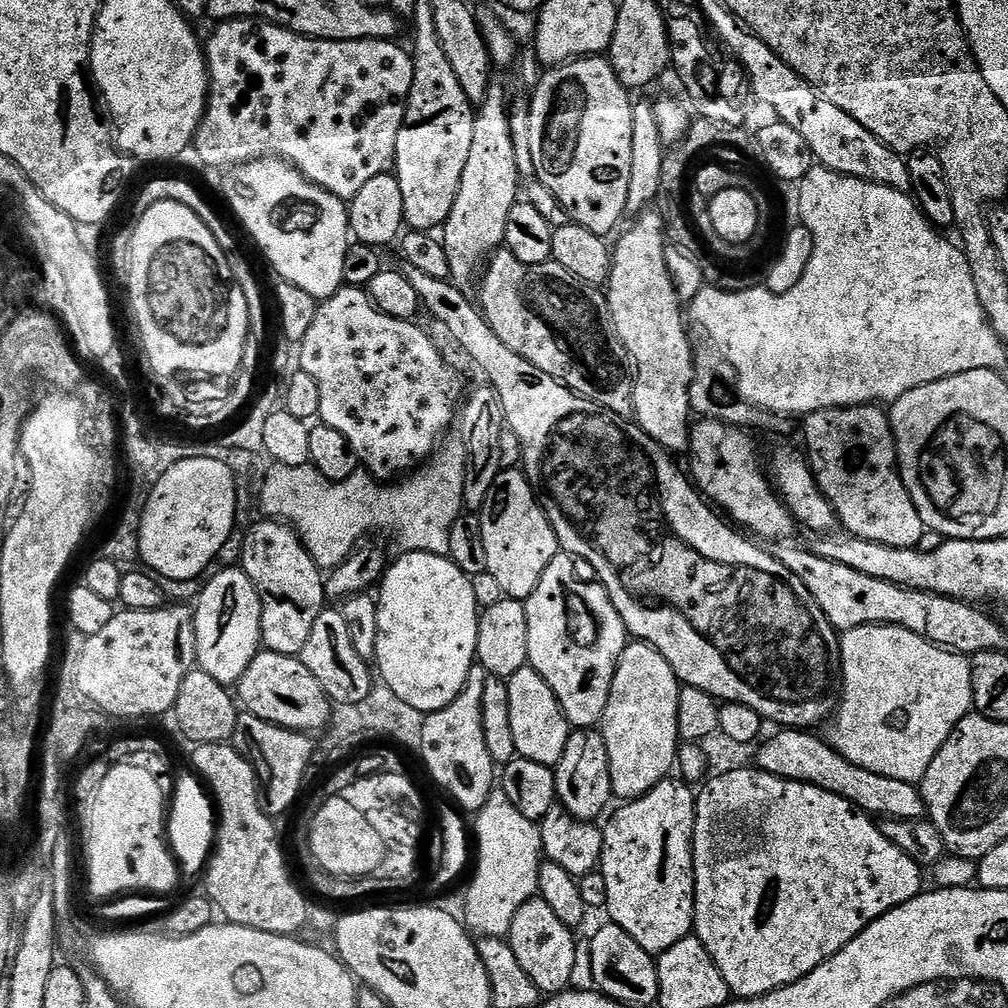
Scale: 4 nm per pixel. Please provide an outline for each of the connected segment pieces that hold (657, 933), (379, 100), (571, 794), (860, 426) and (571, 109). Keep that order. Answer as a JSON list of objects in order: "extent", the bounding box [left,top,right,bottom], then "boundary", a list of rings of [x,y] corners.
[{"extent":[598,778,696,954],"boundary":[[[676,778],[663,780],[642,798],[621,803],[620,809],[607,817],[608,825],[602,828],[604,841],[598,871],[606,878],[607,915],[612,915],[611,923],[622,926],[642,950],[653,954],[670,950],[674,942],[682,942],[693,931],[696,879],[692,869],[692,835],[696,798],[693,789],[687,787],[691,788]]]},{"extent":[194,18,412,202],"boundary":[[[245,18],[243,20],[225,20],[215,25],[212,37],[206,40],[206,59],[208,61],[208,103],[204,116],[196,131],[194,152],[208,168],[231,170],[240,164],[249,164],[252,160],[265,157],[287,160],[292,167],[299,170],[306,179],[319,188],[326,189],[339,200],[351,202],[370,182],[370,178],[385,175],[396,162],[396,139],[400,124],[404,120],[404,101],[412,85],[412,58],[392,40],[312,40],[308,36],[299,36],[289,28]]]},{"extent":[554,731,614,822],"boundary":[[[573,731],[554,771],[559,807],[566,809],[574,818],[589,822],[599,821],[599,816],[605,815],[604,807],[613,803],[614,797],[610,786],[610,758],[606,754],[606,742],[600,737],[599,731]]]},{"extent":[802,404,926,548],"boundary":[[[862,404],[854,408],[827,408],[826,410],[818,410],[817,412],[810,412],[802,420],[802,436],[804,432],[804,444],[808,447],[806,451],[806,459],[812,465],[812,475],[816,478],[816,484],[820,491],[823,492],[824,497],[832,502],[832,508],[836,512],[836,516],[841,522],[843,531],[850,536],[857,536],[863,540],[870,542],[878,542],[882,546],[894,546],[895,548],[918,548],[919,539],[926,531],[922,518],[918,514],[918,510],[914,506],[914,502],[910,498],[910,494],[906,490],[906,486],[902,482],[898,465],[896,463],[896,444],[892,441],[892,422],[887,411],[884,412],[880,406],[873,406],[871,404]]]},{"extent":[526,54,633,237],"boundary":[[[600,54],[557,64],[539,77],[536,86],[526,129],[529,132],[530,151],[538,183],[546,186],[546,190],[558,198],[560,205],[567,210],[571,223],[586,226],[586,230],[599,236],[611,237],[620,219],[626,216],[626,194],[630,188],[633,97],[628,97],[631,96],[629,89],[618,82],[607,59]]]}]

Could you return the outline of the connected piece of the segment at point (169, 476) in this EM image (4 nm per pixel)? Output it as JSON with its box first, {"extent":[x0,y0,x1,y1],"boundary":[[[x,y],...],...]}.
{"extent":[139,458,237,581],"boundary":[[[186,458],[170,465],[149,492],[140,513],[139,559],[165,581],[203,577],[207,568],[217,563],[226,538],[237,527],[232,471],[211,458]]]}

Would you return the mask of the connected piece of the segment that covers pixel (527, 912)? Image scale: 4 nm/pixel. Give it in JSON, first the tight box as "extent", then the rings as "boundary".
{"extent":[506,898,576,994],"boundary":[[[533,898],[514,914],[506,939],[514,950],[514,958],[518,958],[518,966],[532,979],[532,985],[542,994],[555,994],[571,985],[568,983],[576,972],[576,940],[572,936],[575,936],[573,929],[558,922],[558,914],[544,900]]]}

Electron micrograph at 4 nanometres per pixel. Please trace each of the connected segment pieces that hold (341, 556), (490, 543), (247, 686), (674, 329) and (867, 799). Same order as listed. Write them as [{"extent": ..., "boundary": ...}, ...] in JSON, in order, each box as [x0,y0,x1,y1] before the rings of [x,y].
[{"extent":[258,451,465,570],"boundary":[[[437,451],[427,463],[399,482],[381,482],[368,474],[354,474],[333,482],[308,464],[272,466],[264,476],[260,494],[258,490],[258,508],[265,517],[291,526],[321,570],[339,566],[356,551],[363,541],[360,539],[371,528],[396,532],[404,548],[413,552],[447,556],[450,526],[462,515],[464,504],[465,461],[457,456]]]},{"extent":[478,471,561,602],"boundary":[[[497,471],[492,481],[492,488],[488,492],[488,497],[484,499],[478,515],[482,526],[482,546],[486,546],[487,572],[494,574],[494,579],[500,587],[501,597],[527,602],[530,594],[534,594],[546,566],[550,566],[552,559],[561,551],[561,546],[540,506],[540,501],[532,485],[528,482],[528,477],[524,475],[523,471]]]},{"extent":[234,650,332,733],"boundary":[[[267,650],[257,652],[250,666],[246,666],[246,674],[242,674],[240,683],[235,685],[234,692],[243,711],[277,724],[279,728],[289,728],[292,732],[319,733],[328,728],[332,717],[332,701],[324,693],[322,686],[318,686],[318,678],[314,678],[314,674],[306,670],[299,656]]]},{"extent":[606,210,694,454],"boundary":[[[645,210],[635,217],[636,220],[632,224],[632,229],[621,238],[612,248],[612,272],[608,276],[606,285],[606,295],[608,298],[608,309],[612,315],[612,325],[616,327],[618,338],[624,344],[625,350],[628,351],[631,363],[634,365],[634,383],[632,386],[632,411],[634,413],[635,423],[640,425],[640,428],[649,438],[661,448],[669,453],[677,454],[676,452],[687,453],[690,448],[690,423],[688,424],[688,416],[693,415],[692,407],[690,406],[690,386],[694,379],[694,367],[692,368],[692,344],[688,341],[688,332],[684,329],[684,316],[680,313],[682,301],[678,298],[674,286],[670,282],[670,274],[666,270],[666,229],[664,220],[660,217],[659,212],[655,210]]]},{"extent":[754,730,925,819],"boundary":[[[780,730],[777,733],[770,740],[765,739],[755,753],[754,760],[759,771],[780,776],[783,780],[813,784],[830,794],[838,794],[838,798],[846,798],[846,802],[873,818],[925,819],[924,799],[917,785],[898,782],[898,778],[882,778],[882,774],[870,774],[870,770],[854,766],[842,758],[842,754],[838,754],[827,739],[819,740],[812,736],[816,734],[811,731]]]}]

